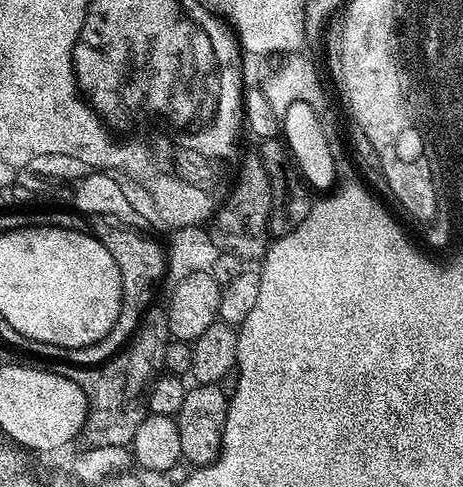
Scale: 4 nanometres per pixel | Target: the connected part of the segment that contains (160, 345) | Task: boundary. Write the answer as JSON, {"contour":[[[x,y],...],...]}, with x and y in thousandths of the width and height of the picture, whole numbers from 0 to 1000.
{"contour":[[[324,628],[313,637],[302,671],[287,684],[287,696],[227,745],[121,749],[119,762],[162,784],[188,817],[192,840],[171,897],[181,918],[285,914],[292,883],[300,883],[300,867],[317,852],[322,797],[350,770],[367,696],[363,639],[354,630]]]}

